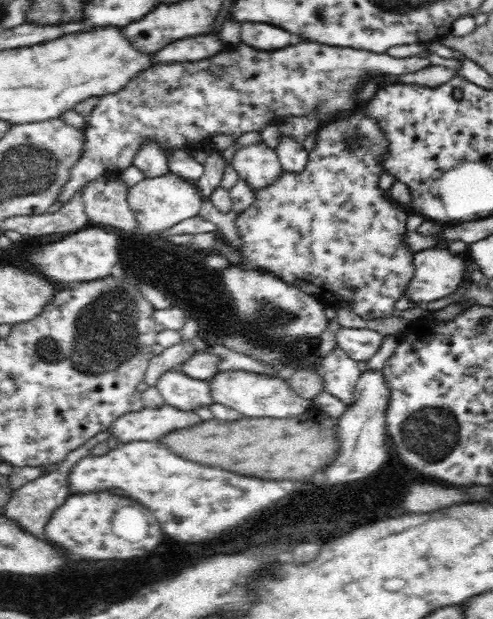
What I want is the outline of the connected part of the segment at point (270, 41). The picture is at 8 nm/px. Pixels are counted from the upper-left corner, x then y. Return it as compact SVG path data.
M243 22L240 28L240 39L253 48L271 51L289 46L294 35L281 27L267 23Z

